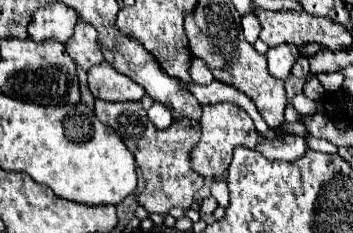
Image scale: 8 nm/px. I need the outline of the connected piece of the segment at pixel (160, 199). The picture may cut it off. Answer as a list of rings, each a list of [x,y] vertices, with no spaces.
[[[96,100],[96,114],[98,118],[108,124],[128,146],[128,150],[134,154],[134,160],[144,176],[144,190],[136,196],[136,202],[144,206],[148,212],[156,214],[168,214],[170,208],[180,206],[188,210],[194,202],[196,192],[202,188],[202,174],[194,172],[190,166],[190,152],[200,140],[200,124],[194,120],[182,118],[174,120],[166,130],[158,130],[150,120],[146,110],[138,102],[98,102]]]

